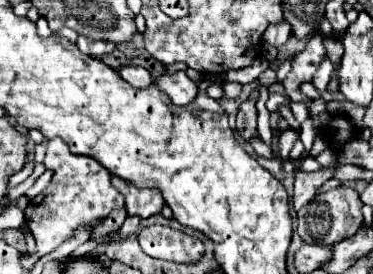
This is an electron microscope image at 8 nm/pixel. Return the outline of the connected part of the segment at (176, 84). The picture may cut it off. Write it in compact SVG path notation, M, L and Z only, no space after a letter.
M175 72L175 74L163 74L157 80L157 86L169 94L169 98L177 104L177 106L185 106L189 102L195 100L197 96L197 84L193 80L187 78L185 72Z

